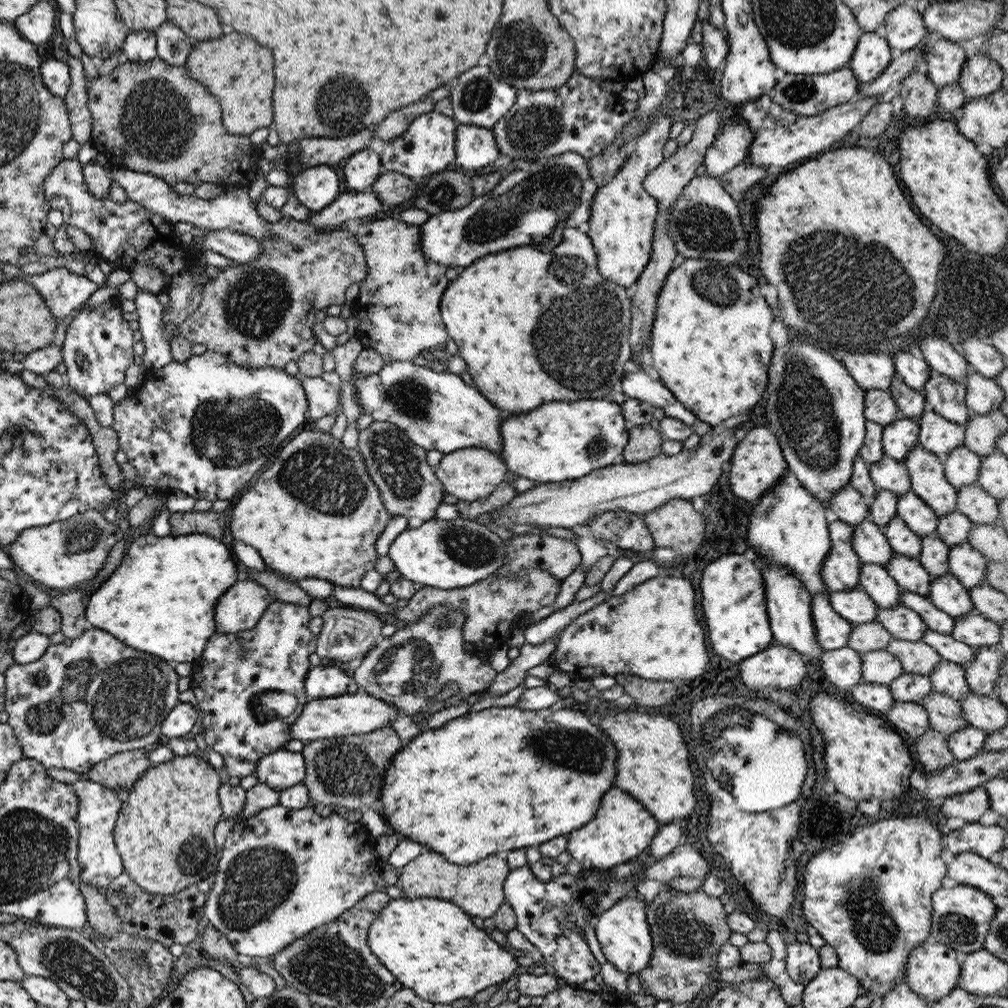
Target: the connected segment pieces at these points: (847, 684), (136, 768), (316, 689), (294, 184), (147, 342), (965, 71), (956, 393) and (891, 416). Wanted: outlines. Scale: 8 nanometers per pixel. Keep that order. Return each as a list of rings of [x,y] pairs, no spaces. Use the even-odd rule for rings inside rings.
[[[849,647],[823,650],[818,660],[827,680],[847,694],[862,682],[861,657],[856,650]]]
[[[127,750],[113,754],[109,758],[95,763],[85,773],[86,779],[102,784],[108,789],[125,787],[130,789],[132,784],[153,764],[147,759],[145,750]]]
[[[317,665],[307,672],[304,695],[309,699],[332,698],[347,693],[349,676],[334,666]]]
[[[315,165],[291,177],[289,189],[305,209],[317,212],[338,198],[339,178],[332,165]]]
[[[138,289],[132,300],[137,314],[138,330],[141,333],[141,343],[144,353],[141,362],[146,367],[158,369],[171,362],[169,343],[164,339],[160,328],[163,308],[159,305],[155,293]]]
[[[977,52],[972,57],[965,58],[957,84],[967,99],[983,98],[997,91],[1001,78],[1003,73],[997,62]]]
[[[932,373],[923,384],[925,408],[933,410],[953,424],[965,425],[970,410],[965,405],[965,385],[938,373]]]
[[[879,389],[864,391],[863,414],[866,420],[882,427],[900,416],[899,409],[889,392]]]

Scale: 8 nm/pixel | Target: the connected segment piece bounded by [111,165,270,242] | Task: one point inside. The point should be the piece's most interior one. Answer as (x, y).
(231, 210)

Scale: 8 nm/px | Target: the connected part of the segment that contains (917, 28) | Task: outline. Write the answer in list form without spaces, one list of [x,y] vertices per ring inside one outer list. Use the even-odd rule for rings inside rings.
[[[904,4],[883,18],[883,24],[878,31],[889,48],[891,46],[906,51],[917,47],[926,32],[923,17]]]

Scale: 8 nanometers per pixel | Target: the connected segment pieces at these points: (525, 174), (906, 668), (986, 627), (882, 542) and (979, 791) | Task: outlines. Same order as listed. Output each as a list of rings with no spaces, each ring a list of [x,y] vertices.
[[[567,151],[547,160],[531,161],[527,170],[508,170],[501,175],[499,183],[490,192],[476,196],[472,202],[457,210],[449,210],[430,216],[420,226],[421,250],[424,256],[448,269],[463,270],[483,256],[499,253],[500,250],[519,246],[531,246],[533,249],[551,249],[559,242],[557,236],[564,229],[579,226],[590,218],[590,203],[596,194],[597,185],[587,169],[587,159]]]
[[[892,638],[887,642],[885,650],[897,657],[901,661],[903,671],[911,675],[928,676],[932,672],[933,666],[942,660],[937,651],[922,640],[907,642],[907,640]]]
[[[972,611],[969,614],[953,618],[953,628],[951,628],[950,635],[955,640],[977,649],[983,648],[983,646],[997,647],[999,632],[1000,628],[997,623]]]
[[[866,517],[863,522],[852,526],[851,549],[859,557],[861,563],[879,564],[885,567],[891,558],[893,549],[889,546],[884,533]]]
[[[977,787],[947,796],[940,811],[944,817],[957,817],[965,823],[979,823],[979,818],[987,808],[990,808],[989,795],[982,787]]]

